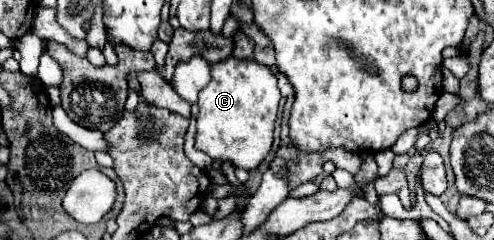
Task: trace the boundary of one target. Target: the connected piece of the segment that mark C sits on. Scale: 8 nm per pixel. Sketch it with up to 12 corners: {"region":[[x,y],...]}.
{"region":[[223,59],[199,91],[195,147],[247,171],[269,153],[277,77]]}

